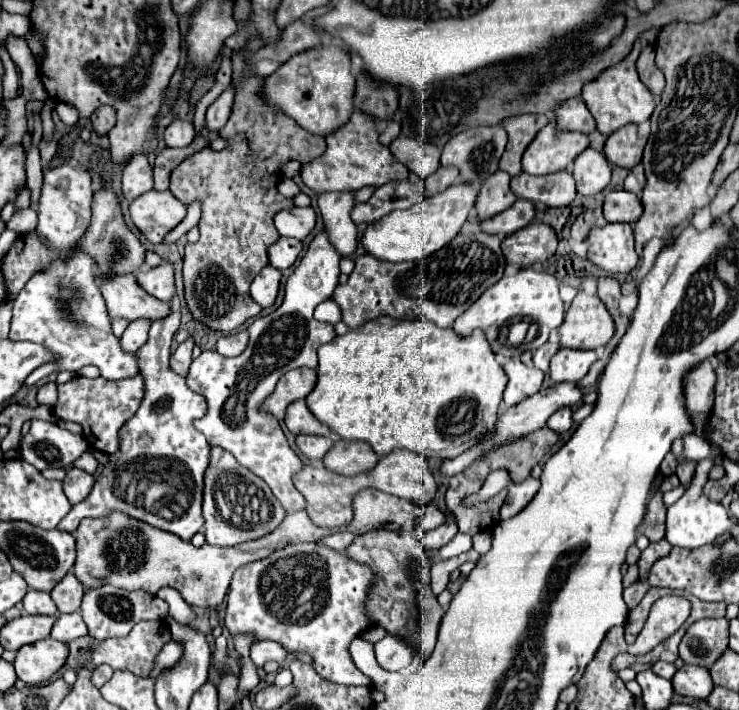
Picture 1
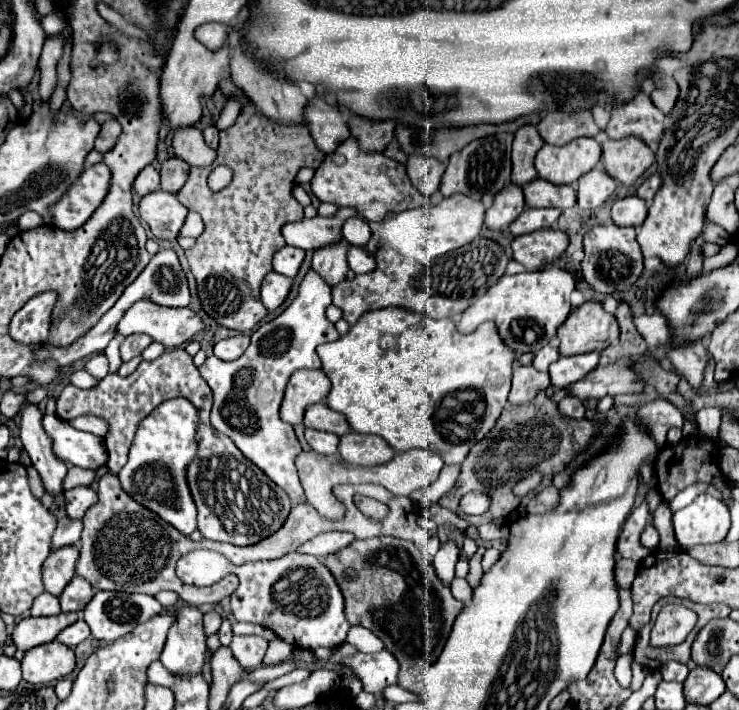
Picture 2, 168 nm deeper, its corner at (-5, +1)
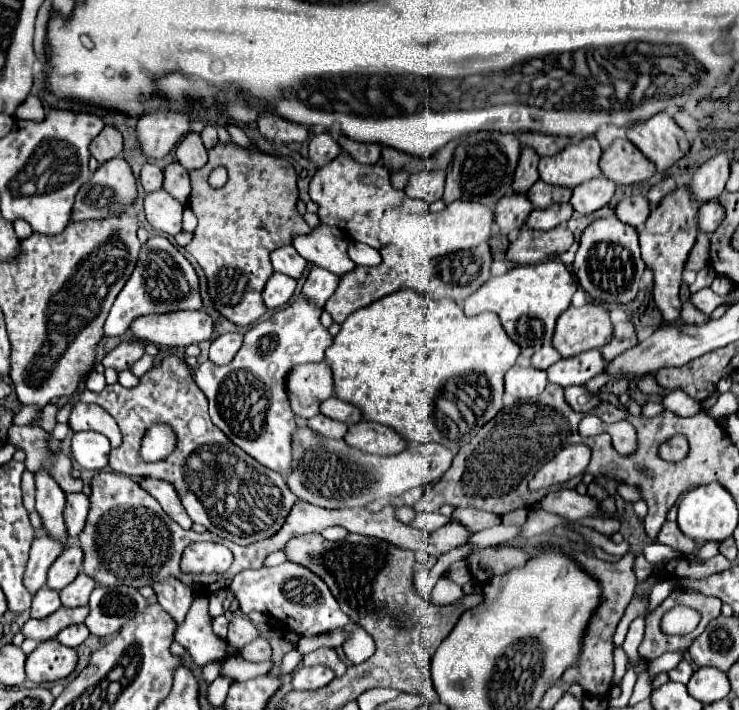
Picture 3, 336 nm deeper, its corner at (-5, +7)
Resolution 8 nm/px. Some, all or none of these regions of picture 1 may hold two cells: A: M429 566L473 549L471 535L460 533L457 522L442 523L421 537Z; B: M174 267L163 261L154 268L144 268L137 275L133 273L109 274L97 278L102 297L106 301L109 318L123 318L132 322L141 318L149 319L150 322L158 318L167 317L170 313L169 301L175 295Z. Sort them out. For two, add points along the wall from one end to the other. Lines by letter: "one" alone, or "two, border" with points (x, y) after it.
A: two, border (458, 531), (443, 545), (425, 550)
B: two, border (135, 275), (137, 282), (149, 294), (159, 300), (168, 302)

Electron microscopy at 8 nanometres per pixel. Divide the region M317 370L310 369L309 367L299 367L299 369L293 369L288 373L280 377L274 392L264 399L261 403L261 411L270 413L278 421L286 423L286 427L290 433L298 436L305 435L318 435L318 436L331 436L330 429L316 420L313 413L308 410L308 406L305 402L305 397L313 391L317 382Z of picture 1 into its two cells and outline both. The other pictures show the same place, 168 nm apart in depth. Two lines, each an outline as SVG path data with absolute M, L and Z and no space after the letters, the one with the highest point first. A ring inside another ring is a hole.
M309 367L293 369L280 377L274 392L261 403L261 411L270 413L278 421L283 421L290 403L305 397L313 391L317 382L317 370Z
M298 400L290 403L286 409L284 416L284 423L290 433L298 436L305 435L318 435L318 436L331 436L330 429L316 420L313 413L308 410L305 400Z

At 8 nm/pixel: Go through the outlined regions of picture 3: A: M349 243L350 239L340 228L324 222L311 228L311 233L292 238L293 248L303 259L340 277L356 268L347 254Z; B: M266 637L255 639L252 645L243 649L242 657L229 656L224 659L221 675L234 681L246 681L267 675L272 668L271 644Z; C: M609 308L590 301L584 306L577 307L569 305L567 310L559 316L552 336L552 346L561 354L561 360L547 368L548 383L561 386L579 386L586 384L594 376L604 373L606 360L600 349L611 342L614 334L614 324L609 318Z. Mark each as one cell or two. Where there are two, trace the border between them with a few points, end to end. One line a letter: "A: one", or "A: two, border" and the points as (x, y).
A: one
B: two, border (242, 656), (244, 659), (253, 661), (270, 659)
C: two, border (599, 349), (589, 349), (576, 356), (561, 357)

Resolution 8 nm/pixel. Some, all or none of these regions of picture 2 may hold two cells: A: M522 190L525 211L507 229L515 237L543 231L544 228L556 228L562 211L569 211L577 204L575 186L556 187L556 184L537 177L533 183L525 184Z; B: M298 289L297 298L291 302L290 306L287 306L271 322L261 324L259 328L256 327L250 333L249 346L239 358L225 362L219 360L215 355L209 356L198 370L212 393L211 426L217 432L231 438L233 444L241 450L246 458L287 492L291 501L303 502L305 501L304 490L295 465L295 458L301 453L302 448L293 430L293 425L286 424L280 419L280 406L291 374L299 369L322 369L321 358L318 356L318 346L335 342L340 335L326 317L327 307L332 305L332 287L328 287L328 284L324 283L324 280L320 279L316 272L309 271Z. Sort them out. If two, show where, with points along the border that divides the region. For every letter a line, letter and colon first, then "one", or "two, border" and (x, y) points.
A: two, border (526, 207), (556, 207), (561, 211)
B: one

